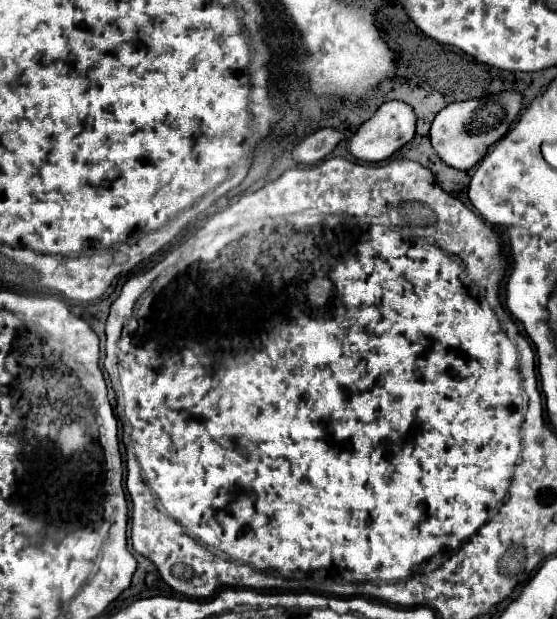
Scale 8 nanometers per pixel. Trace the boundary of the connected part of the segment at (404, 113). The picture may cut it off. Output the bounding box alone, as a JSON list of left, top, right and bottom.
[348,101,416,163]

